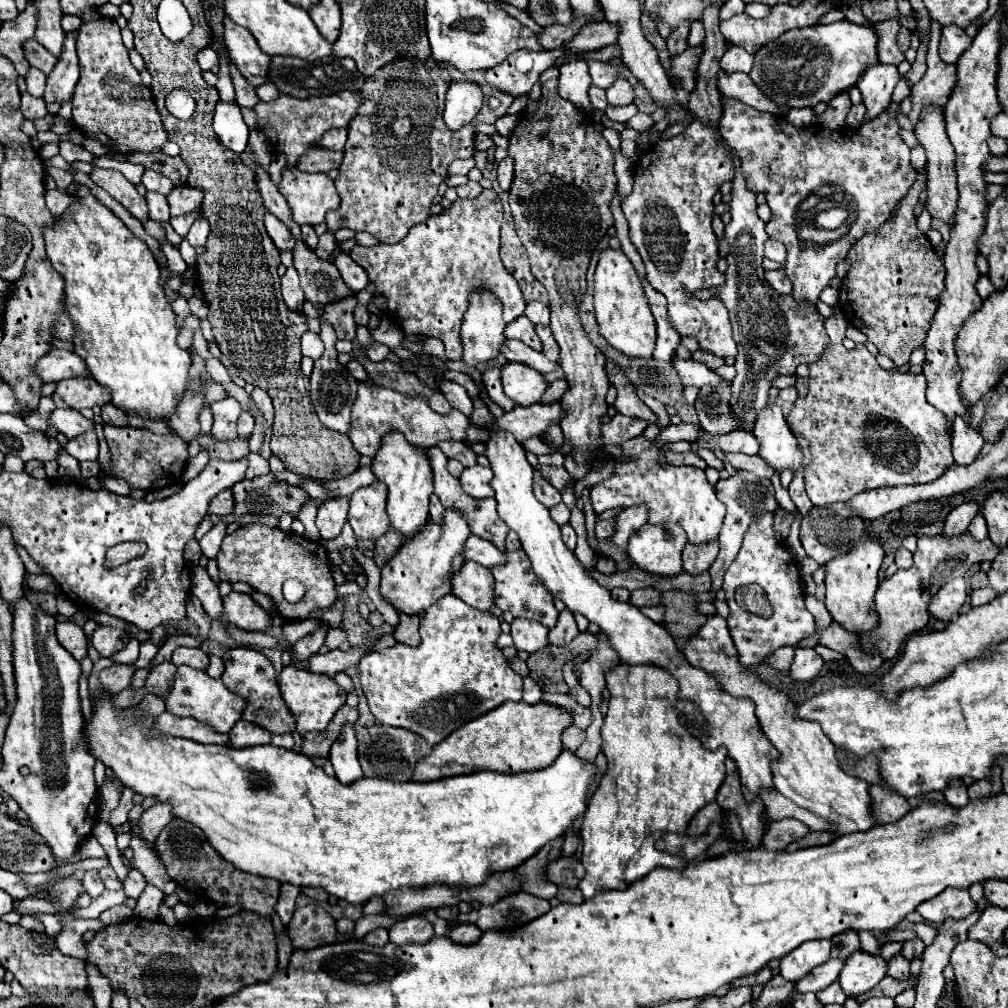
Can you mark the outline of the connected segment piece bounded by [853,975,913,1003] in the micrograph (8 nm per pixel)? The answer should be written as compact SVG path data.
M887 975L877 987L873 987L871 991L867 991L867 995L857 995L857 997L853 997L853 999L857 999L857 1003L863 1003L863 1001L867 1001L867 999L873 997L873 995L889 995L889 997L895 997L895 995L899 995L901 991L911 989L911 987L913 987L913 979L909 979L909 981L905 981L905 983L899 983L899 981L895 981L895 979L891 979L891 977Z

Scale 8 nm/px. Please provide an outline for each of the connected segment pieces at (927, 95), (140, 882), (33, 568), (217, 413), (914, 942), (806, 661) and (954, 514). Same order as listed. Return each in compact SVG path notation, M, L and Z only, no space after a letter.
M931 21L929 51L927 51L927 73L911 89L913 111L909 113L909 119L913 121L913 125L917 123L917 117L923 109L923 103L935 103L939 107L945 107L945 103L951 95L951 87L955 87L955 65L943 63L938 54L941 29L942 26L939 23Z
M131 869L127 879L123 881L123 891L127 897L133 897L133 899L139 899L139 895L143 893L143 889L147 887L145 883L145 877L137 871L137 869Z
M15 542L15 549L17 549L17 552L19 553L19 556L23 561L23 564L27 571L35 574L40 574L41 572L43 574L43 569L30 557L27 551L25 551L25 549L16 542Z
M225 399L225 401L219 401L219 403L213 403L211 405L211 411L213 411L213 429L211 429L211 435L219 441L227 441L227 439L235 439L237 437L237 419L239 419L239 413L243 411L241 405L235 401L235 399Z
M911 939L911 941L905 941L905 943L903 943L901 955L903 955L907 961L911 961L911 959L921 957L923 949L925 949L925 943L923 943L921 939Z
M797 647L795 659L791 665L791 677L795 681L809 681L819 675L821 667L823 667L823 659L815 653L815 649Z
M975 499L957 505L957 507L949 513L949 517L947 517L947 521L945 521L945 531L943 531L943 535L945 535L945 537L957 537L957 535L961 535L963 531L967 531L971 519L973 519L977 513L979 513L979 503L977 503Z

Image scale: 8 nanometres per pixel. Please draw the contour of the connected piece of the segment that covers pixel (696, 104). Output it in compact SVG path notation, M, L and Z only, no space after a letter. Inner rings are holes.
M707 7L701 23L707 37L703 43L703 57L695 73L695 91L689 99L689 111L703 123L711 123L717 129L717 121L721 117L721 95L715 87L715 79L719 73L719 57L723 57L727 45L719 31L719 7Z

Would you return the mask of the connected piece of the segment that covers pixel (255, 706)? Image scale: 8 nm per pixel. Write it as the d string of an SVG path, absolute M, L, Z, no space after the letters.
M235 647L223 653L223 665L225 671L221 675L223 683L227 685L227 689L239 697L245 699L245 709L241 719L261 725L271 733L293 733L295 731L295 717L291 715L289 707L283 703L281 691L277 687L277 675L275 669L271 665L271 661L255 649L249 647Z

